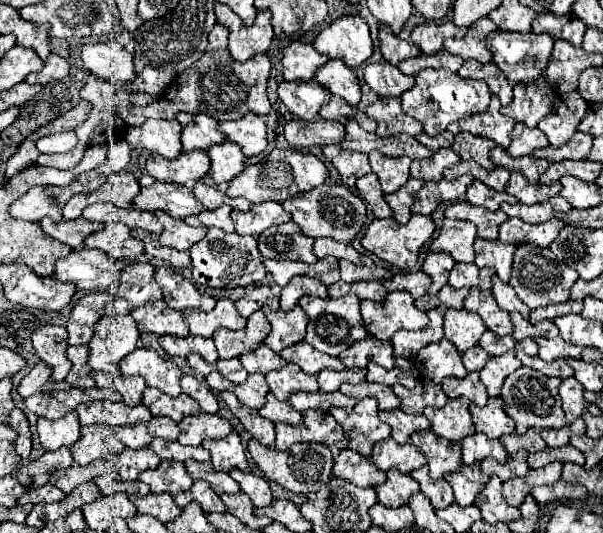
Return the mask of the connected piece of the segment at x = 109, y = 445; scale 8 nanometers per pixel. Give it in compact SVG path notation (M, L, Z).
M94 424L94 426L80 428L80 438L72 446L72 456L74 456L76 464L86 466L108 454L120 454L122 450L124 450L124 446L114 436L110 426Z

